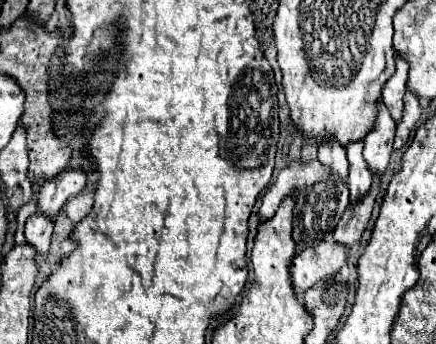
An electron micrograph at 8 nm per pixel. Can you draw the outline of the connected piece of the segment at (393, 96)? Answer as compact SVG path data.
M396 59L396 73L382 91L382 101L396 123L400 123L402 119L402 97L406 93L406 75L408 75L408 63L404 59Z

